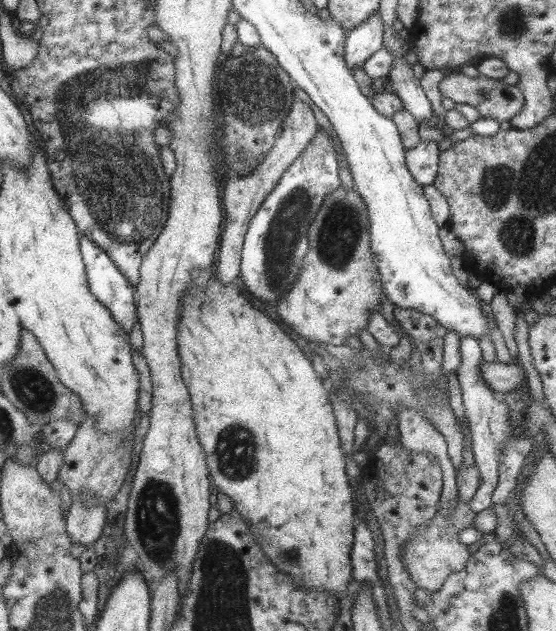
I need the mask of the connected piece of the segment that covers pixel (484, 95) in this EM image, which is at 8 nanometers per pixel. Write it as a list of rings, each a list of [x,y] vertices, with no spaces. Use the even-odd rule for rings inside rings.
[[[451,73],[445,75],[439,82],[438,91],[442,97],[451,99],[455,104],[469,104],[479,112],[480,118],[493,118],[497,122],[511,120],[523,106],[524,95],[516,85],[507,85],[501,81],[477,75],[477,77],[467,77],[462,73]]]

